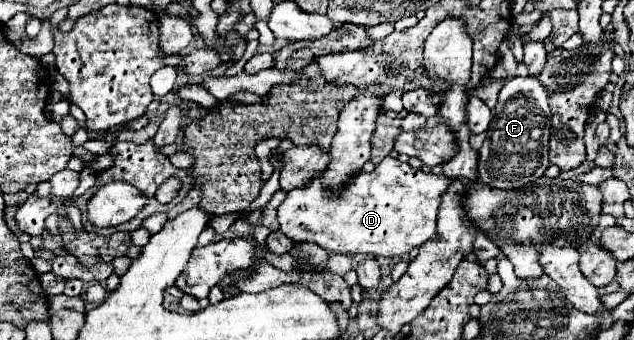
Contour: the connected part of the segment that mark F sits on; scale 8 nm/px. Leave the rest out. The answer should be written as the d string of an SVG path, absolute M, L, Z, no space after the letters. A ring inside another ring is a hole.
M513 77L499 91L491 127L479 149L479 181L499 189L519 189L537 181L549 167L551 109L547 91L537 77Z

